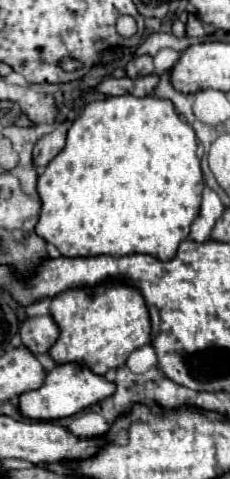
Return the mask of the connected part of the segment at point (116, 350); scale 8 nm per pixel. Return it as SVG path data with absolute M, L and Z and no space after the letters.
M106 282L94 288L74 288L58 294L50 302L50 316L54 318L60 336L54 342L54 346L48 350L50 358L56 364L80 364L92 370L94 374L102 376L112 368L120 368L128 354L134 352L136 348L142 348L144 344L150 342L150 314L148 308L140 296L140 292L128 284L120 282Z

